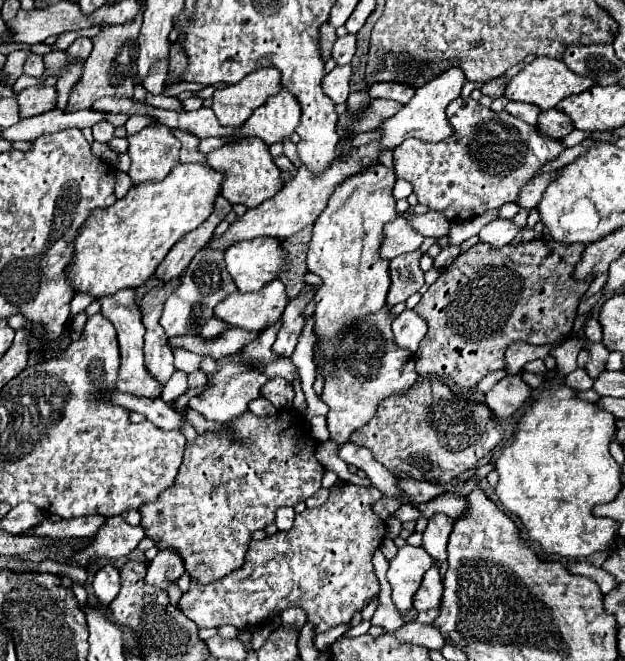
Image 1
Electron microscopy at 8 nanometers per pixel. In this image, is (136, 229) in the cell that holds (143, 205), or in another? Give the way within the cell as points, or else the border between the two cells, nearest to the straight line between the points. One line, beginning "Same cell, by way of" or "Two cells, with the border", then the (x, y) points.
Same cell, by way of (142, 218)

